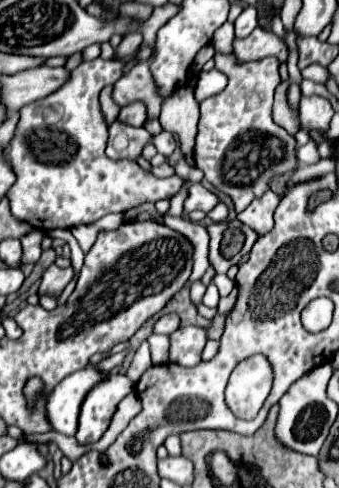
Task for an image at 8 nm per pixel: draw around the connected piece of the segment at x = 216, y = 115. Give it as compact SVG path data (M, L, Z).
M215 53L213 59L215 59L215 69L225 73L229 83L221 93L201 103L199 133L197 133L193 155L195 155L197 167L203 171L203 179L207 179L215 189L229 195L235 205L235 211L241 213L253 199L257 199L269 189L269 181L273 177L291 173L299 167L297 155L295 155L297 143L295 143L295 137L289 135L283 127L279 127L271 117L273 91L279 85L279 60L276 57L267 57L259 61L237 63L235 55L223 55L223 53Z

